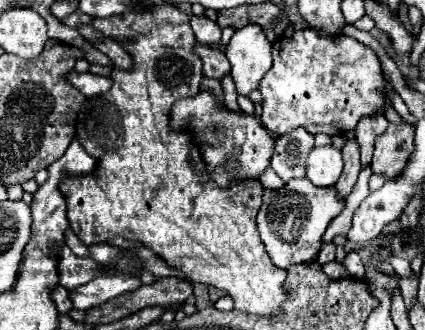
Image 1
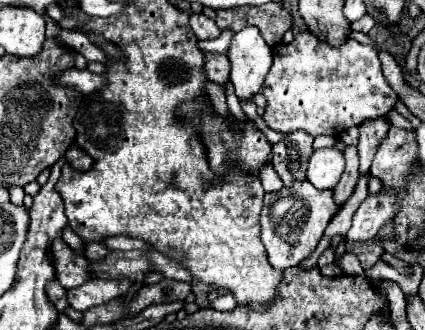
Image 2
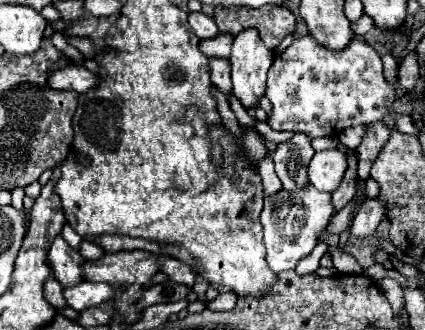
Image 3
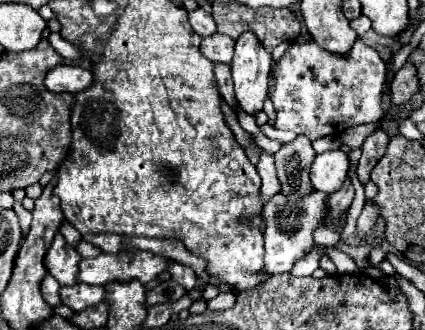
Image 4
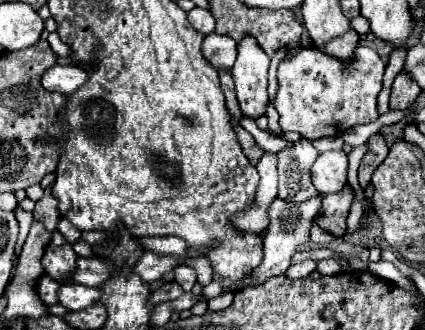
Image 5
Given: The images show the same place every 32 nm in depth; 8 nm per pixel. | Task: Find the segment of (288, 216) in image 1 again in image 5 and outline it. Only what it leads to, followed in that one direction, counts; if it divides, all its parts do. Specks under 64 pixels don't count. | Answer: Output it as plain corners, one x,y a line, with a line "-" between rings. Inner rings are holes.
316,194
310,200
294,202
288,198
274,198
274,202
268,206
268,218
270,224
264,234
264,260
260,268
256,268
256,276
260,276
260,284
272,276
284,274
292,266
292,256
296,252
302,252
304,246
310,244
310,230
316,224
316,216
320,214
324,194

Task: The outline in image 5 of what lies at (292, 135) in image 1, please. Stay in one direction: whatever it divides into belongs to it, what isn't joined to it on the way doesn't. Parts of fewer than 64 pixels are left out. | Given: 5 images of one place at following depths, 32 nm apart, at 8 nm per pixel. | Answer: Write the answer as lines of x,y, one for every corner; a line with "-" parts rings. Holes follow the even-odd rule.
300,138
292,146
280,150
278,154
278,196
292,200
306,200
316,196
316,188
310,182
310,168
318,156
312,142
308,138

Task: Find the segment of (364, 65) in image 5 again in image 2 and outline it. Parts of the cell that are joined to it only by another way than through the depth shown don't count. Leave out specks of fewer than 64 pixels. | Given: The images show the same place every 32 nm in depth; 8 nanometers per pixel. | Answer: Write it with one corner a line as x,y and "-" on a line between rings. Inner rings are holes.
306,30
294,36
290,44
278,42
272,50
274,50
274,64
270,72
266,74
264,88
262,88
262,94
266,96
266,108
262,118
270,130
276,130
282,134
288,134
294,130
306,130
310,136
318,136
318,134
340,136
344,130
358,126
364,120
386,116
394,108
394,102
398,96
384,80
378,54
370,46
364,46
352,38
348,38
340,46
332,46
332,44
326,44
326,40
316,38
310,30

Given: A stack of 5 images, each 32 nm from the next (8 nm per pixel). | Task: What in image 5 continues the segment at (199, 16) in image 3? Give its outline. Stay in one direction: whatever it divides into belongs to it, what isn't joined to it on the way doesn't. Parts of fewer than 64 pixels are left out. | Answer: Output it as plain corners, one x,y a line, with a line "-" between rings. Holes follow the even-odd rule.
194,8
188,12
188,20
192,24
192,28
196,28
196,32
208,36
214,32
214,18
208,10
204,8

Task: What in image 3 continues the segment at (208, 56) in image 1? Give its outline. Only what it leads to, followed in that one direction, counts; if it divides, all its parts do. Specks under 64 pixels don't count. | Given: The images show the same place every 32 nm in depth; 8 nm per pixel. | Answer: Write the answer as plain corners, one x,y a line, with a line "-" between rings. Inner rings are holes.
208,58
210,60
210,76
212,76
212,84
216,84
226,96
232,90
232,82
230,82
230,62
226,58

